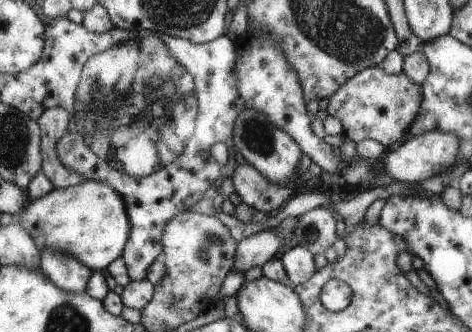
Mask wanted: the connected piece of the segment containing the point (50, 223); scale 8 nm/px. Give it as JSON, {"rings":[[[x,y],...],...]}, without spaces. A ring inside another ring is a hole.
{"rings":[[[93,180],[51,190],[25,205],[16,220],[29,232],[41,252],[45,248],[52,252],[63,251],[93,271],[107,269],[117,260],[132,232],[125,199],[114,187]]]}

